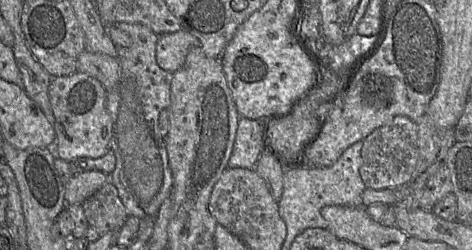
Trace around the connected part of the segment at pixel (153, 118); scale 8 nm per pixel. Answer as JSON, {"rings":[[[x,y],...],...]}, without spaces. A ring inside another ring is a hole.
{"rings":[[[115,23],[132,39],[130,48],[118,51],[122,70],[120,83],[107,91],[107,110],[112,119],[109,147],[116,157],[115,169],[109,173],[96,170],[73,175],[65,184],[66,205],[82,204],[104,184],[113,184],[129,216],[156,217],[163,201],[172,195],[173,174],[164,138],[159,132],[159,115],[171,104],[174,74],[161,69],[156,59],[159,35],[138,23]]]}

